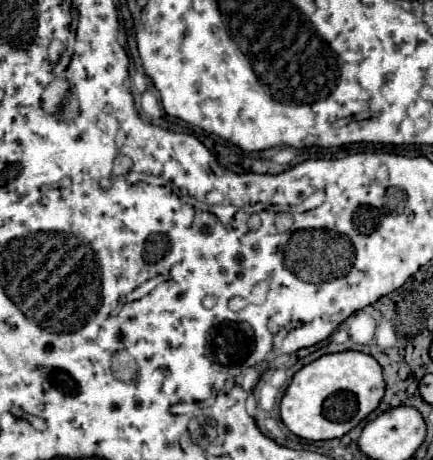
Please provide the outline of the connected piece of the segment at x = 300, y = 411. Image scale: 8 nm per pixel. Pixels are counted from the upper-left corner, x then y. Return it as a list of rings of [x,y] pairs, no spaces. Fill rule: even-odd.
[[[359,351],[329,353],[295,373],[281,399],[281,419],[289,431],[309,441],[343,437],[379,407],[383,393],[383,369],[371,355]]]

